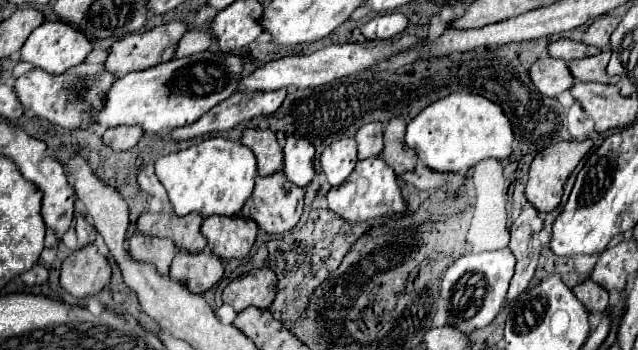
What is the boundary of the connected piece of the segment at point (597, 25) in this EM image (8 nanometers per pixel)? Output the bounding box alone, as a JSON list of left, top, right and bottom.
[583,16,619,48]

